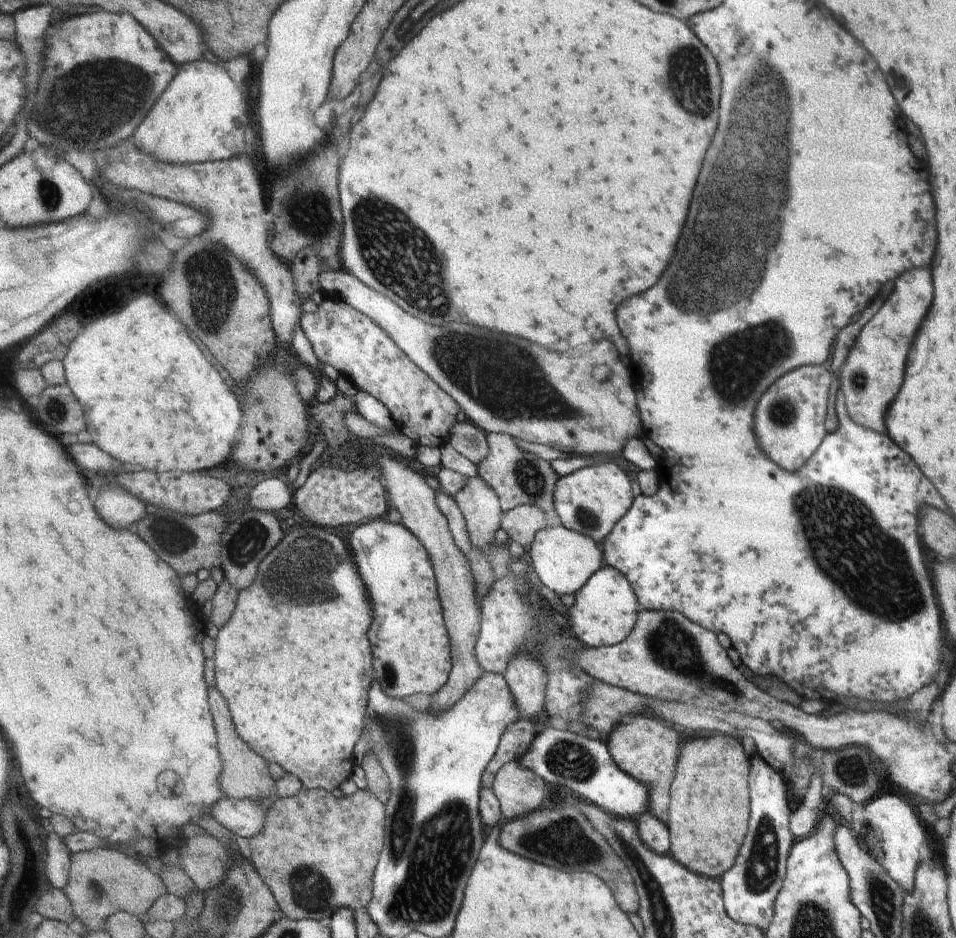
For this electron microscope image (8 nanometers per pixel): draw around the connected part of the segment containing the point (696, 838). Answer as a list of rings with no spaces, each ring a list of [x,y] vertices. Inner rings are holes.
[[[721,733],[687,736],[678,760],[679,772],[671,788],[670,855],[683,866],[704,877],[721,876],[733,866],[743,837],[747,832],[747,816],[750,815],[747,798],[747,756],[741,744],[729,735]]]

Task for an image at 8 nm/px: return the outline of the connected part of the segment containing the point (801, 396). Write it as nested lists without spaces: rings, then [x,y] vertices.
[[[804,365],[787,371],[767,388],[755,406],[755,438],[771,462],[792,473],[816,450],[825,436],[823,420],[831,371],[822,365]]]

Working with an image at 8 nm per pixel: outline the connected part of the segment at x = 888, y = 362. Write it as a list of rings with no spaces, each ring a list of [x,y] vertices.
[[[909,270],[893,281],[892,291],[885,298],[879,312],[861,328],[839,370],[839,389],[844,396],[847,416],[859,426],[886,434],[885,410],[891,404],[903,382],[905,356],[911,340],[931,304],[929,270]]]

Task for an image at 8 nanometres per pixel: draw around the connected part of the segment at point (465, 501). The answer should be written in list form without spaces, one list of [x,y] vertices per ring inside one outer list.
[[[477,476],[470,478],[468,485],[461,492],[458,492],[454,499],[466,517],[467,530],[470,532],[470,539],[475,548],[487,553],[489,546],[495,544],[495,532],[502,528],[504,510],[499,495],[483,477]]]

